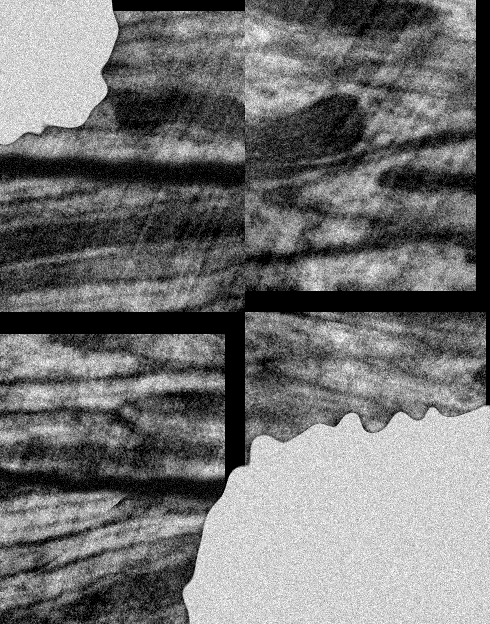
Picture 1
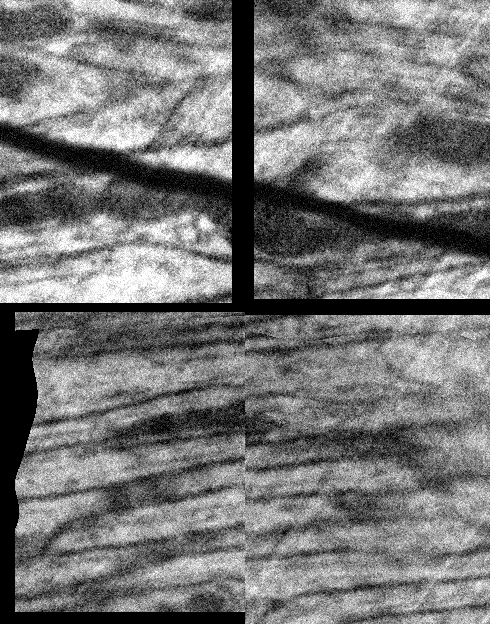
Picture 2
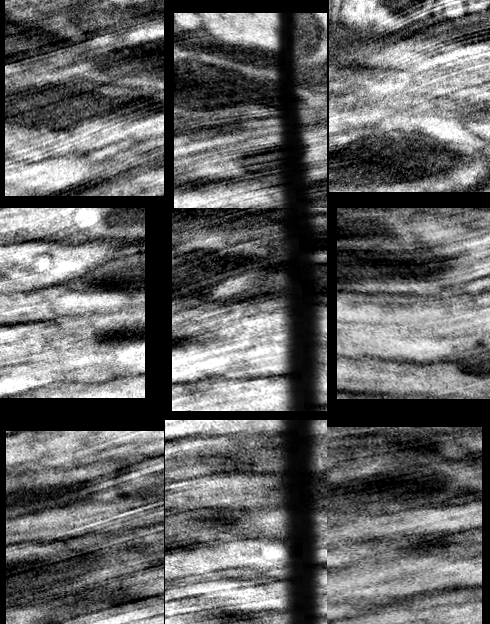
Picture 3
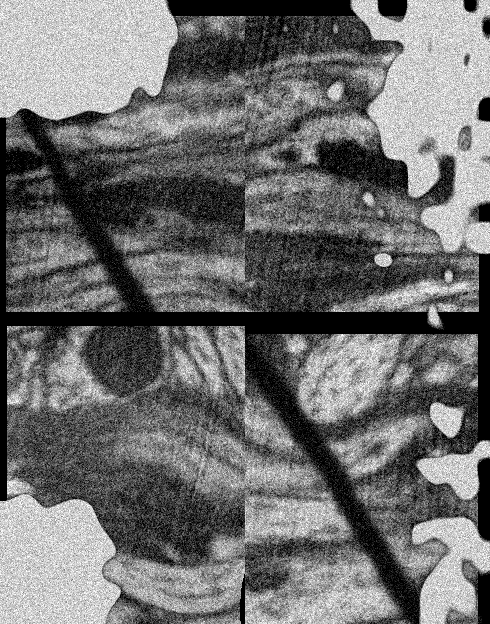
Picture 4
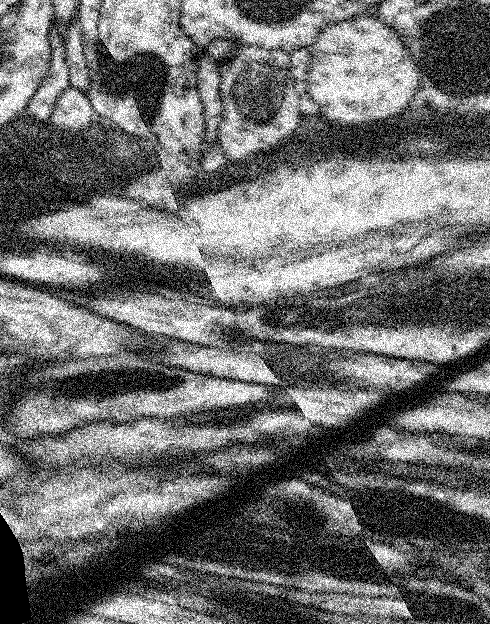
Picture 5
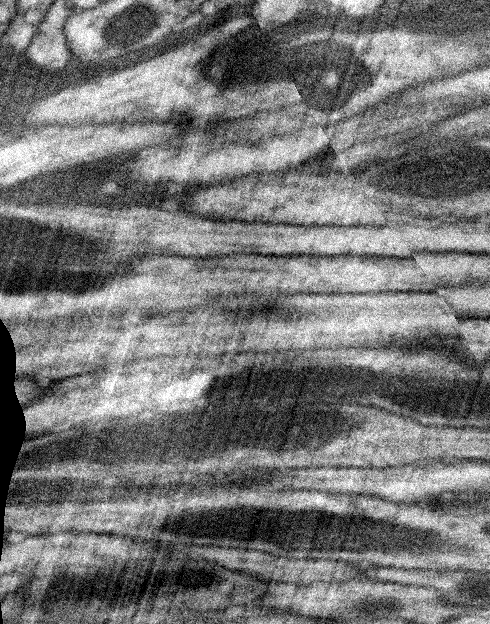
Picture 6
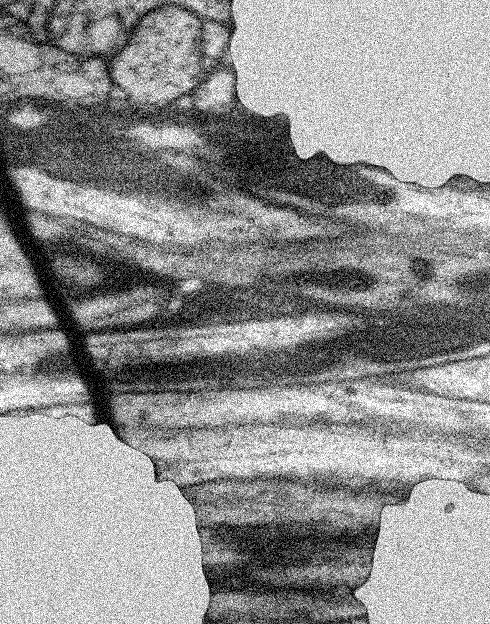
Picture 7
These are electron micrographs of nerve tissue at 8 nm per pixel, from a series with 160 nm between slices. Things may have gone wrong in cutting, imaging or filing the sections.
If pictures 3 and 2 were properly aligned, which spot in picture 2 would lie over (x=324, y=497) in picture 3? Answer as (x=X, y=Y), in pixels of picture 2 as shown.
(x=388, y=426)

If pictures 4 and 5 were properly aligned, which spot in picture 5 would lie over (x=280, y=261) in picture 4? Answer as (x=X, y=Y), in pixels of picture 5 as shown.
(x=467, y=581)

